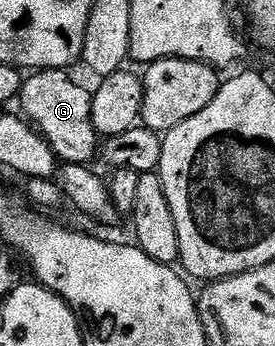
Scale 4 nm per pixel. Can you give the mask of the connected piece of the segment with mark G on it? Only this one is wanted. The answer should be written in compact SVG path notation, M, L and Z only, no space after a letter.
M44 69L34 71L22 82L21 112L25 114L31 125L41 133L42 138L52 147L59 162L68 165L90 165L93 157L97 158L100 153L100 138L96 127L92 123L92 93L85 89L78 81L70 78L71 74L64 69Z

